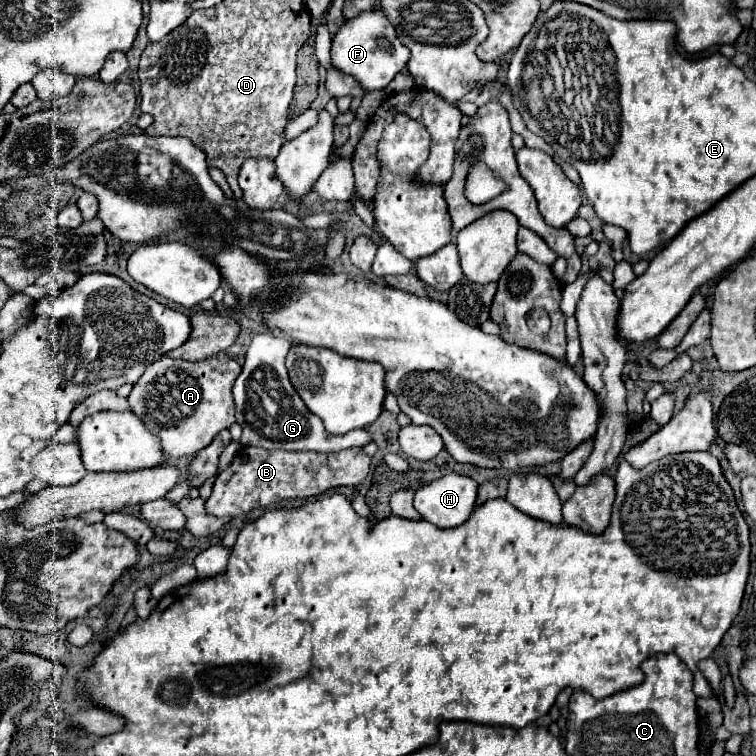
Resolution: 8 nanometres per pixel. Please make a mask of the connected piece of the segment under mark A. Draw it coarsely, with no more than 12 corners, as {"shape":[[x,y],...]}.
{"shape":[[161,357],[131,411],[169,457],[191,457],[235,423],[241,365]]}

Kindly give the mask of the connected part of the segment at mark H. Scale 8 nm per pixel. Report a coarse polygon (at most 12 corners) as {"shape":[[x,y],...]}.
{"shape":[[449,473],[415,491],[435,527],[459,527],[475,509],[477,481]]}

